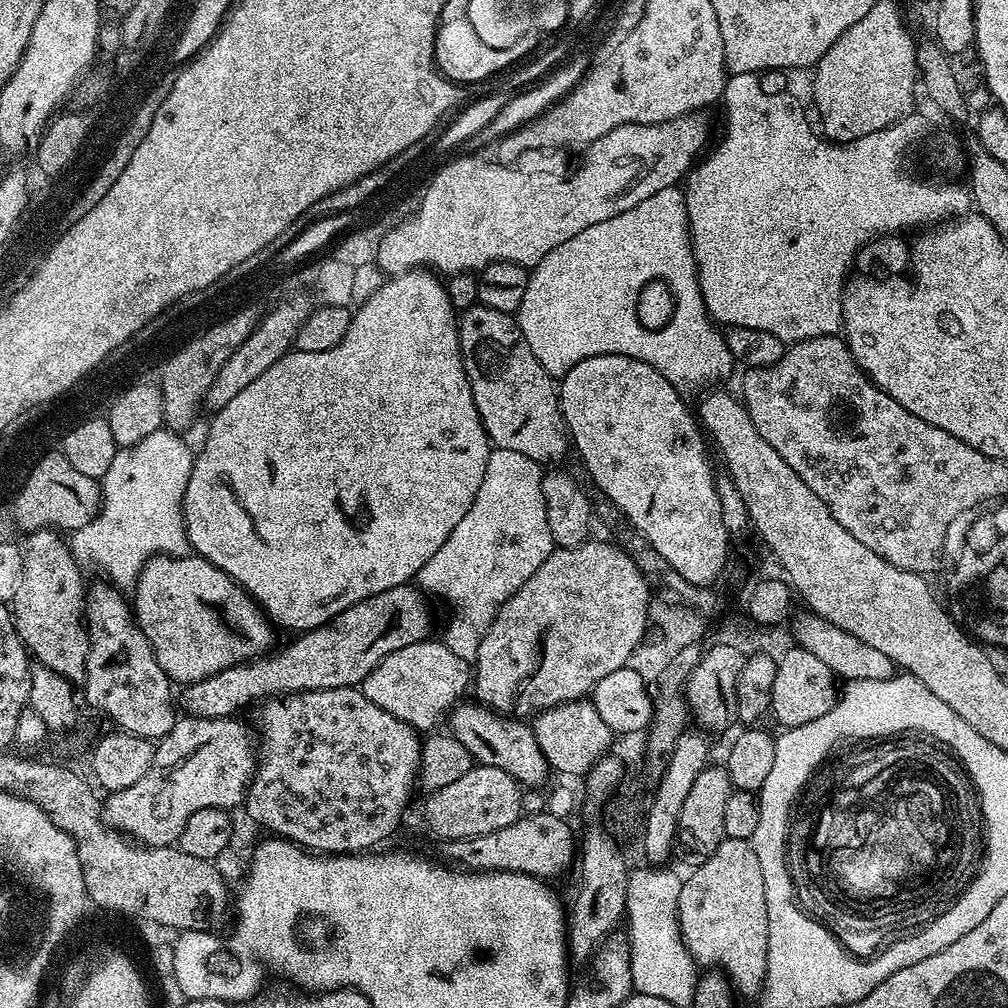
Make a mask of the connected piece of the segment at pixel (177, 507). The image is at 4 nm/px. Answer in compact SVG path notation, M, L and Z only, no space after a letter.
M164 426L157 427L154 434L150 434L147 438L142 438L136 445L126 445L117 447L114 454L114 462L110 462L110 470L106 470L106 474L102 478L102 499L100 501L100 511L96 513L96 517L88 523L85 528L78 528L70 536L70 547L80 561L81 565L88 566L93 564L96 568L101 568L105 572L107 579L111 581L115 587L121 590L128 590L135 585L140 578L140 571L143 570L144 564L151 556L186 556L189 555L190 545L188 535L186 534L186 526L184 525L184 495L186 494L186 482L190 482L190 474L192 473L192 462L194 459L193 449L188 449L188 444L183 440L183 435L177 434Z

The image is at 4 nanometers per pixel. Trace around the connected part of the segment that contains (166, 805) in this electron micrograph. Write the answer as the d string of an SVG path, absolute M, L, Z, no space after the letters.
M190 715L177 719L170 734L155 745L146 774L103 801L103 819L133 841L166 848L179 841L190 814L207 808L239 809L252 780L254 748L248 745L248 732L238 721Z

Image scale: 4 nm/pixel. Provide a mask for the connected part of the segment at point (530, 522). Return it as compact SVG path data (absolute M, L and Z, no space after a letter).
M493 447L488 454L486 474L482 478L482 486L478 486L478 494L474 494L475 508L471 508L454 526L454 534L438 546L434 558L418 570L415 583L421 592L429 597L441 596L452 604L468 604L476 600L476 624L460 624L456 628L456 640L447 641L450 650L458 654L458 658L472 662L478 654L478 646L482 642L484 632L492 625L496 611L514 595L520 587L550 558L554 550L550 522L546 520L546 498L542 498L542 478L544 472L541 465L517 451Z

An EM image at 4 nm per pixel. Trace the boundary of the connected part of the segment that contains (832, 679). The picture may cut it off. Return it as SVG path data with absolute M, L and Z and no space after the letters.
M795 646L789 648L784 657L776 660L770 705L771 719L776 719L781 729L806 726L806 722L814 722L814 718L830 714L838 695L838 677L832 673L830 666L824 665L819 658L814 658L810 650Z

